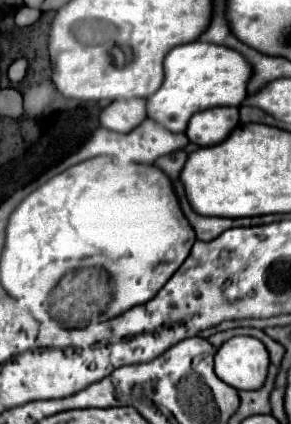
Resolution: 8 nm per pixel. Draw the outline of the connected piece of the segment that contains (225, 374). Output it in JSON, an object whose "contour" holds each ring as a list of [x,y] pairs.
{"contour":[[[233,337],[215,355],[215,373],[237,391],[261,389],[267,379],[269,353],[259,339]]]}

